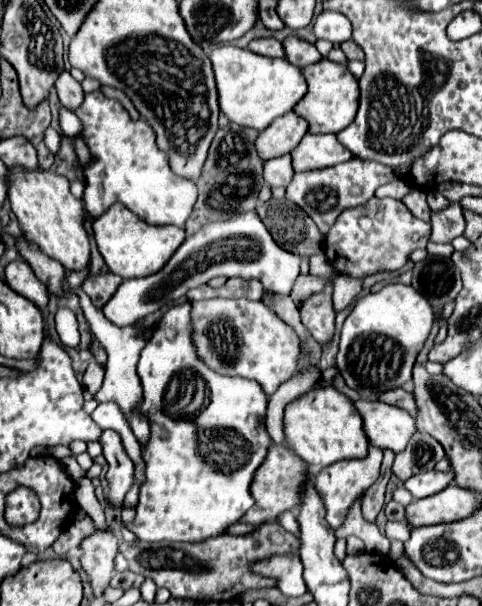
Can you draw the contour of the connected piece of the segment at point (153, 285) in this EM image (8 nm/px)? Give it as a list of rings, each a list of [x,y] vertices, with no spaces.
[[[252,210],[252,212],[238,214],[230,220],[218,220],[206,224],[196,234],[188,236],[160,272],[146,278],[124,280],[120,288],[114,292],[114,296],[108,300],[108,304],[104,304],[102,312],[116,326],[130,326],[146,318],[148,314],[160,310],[168,302],[180,300],[190,288],[202,286],[214,276],[226,276],[226,278],[238,276],[246,280],[254,278],[262,282],[266,290],[278,294],[290,294],[292,284],[300,274],[298,266],[300,266],[300,258],[294,256],[292,252],[282,250],[272,240],[270,232]]]

